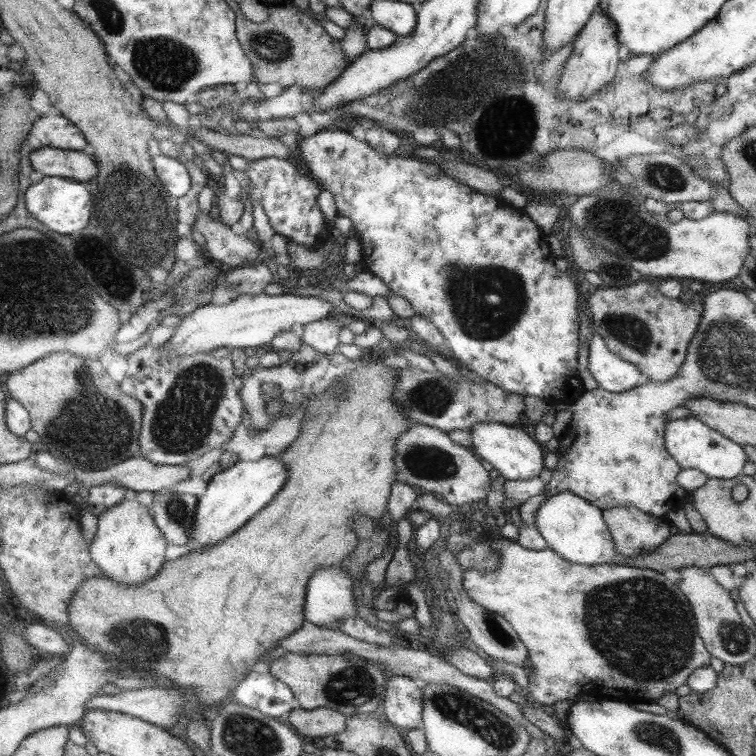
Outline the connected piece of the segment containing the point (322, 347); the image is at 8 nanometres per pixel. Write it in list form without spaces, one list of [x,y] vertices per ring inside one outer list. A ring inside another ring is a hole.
[[[328,318],[316,320],[305,324],[301,341],[320,355],[334,354],[338,352],[340,329]]]

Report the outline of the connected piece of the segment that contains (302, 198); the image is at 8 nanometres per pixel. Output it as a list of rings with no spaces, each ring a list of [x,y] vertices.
[[[274,157],[259,158],[248,161],[245,172],[250,179],[248,198],[251,204],[255,202],[262,204],[270,226],[276,233],[308,248],[320,246],[326,240],[326,236],[330,235],[330,230],[326,229],[324,213],[316,204],[316,198],[321,194],[322,187],[312,178],[304,176],[294,164],[290,164],[290,160]]]

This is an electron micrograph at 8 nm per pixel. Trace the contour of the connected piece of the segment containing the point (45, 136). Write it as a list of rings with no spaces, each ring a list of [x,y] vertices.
[[[51,113],[33,122],[30,134],[39,140],[42,147],[62,150],[84,151],[86,137],[83,131],[62,114]]]

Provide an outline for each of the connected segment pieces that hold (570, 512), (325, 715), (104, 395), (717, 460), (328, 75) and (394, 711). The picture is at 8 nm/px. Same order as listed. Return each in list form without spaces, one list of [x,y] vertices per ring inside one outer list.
[[[560,492],[548,497],[536,511],[538,532],[562,559],[576,564],[596,566],[611,563],[615,556],[615,542],[608,525],[604,522],[603,510],[574,492]]]
[[[296,707],[296,710],[286,716],[286,720],[292,723],[300,733],[310,736],[328,736],[338,734],[346,730],[347,715],[320,707],[314,710],[304,710]]]
[[[56,352],[22,370],[9,373],[6,378],[6,389],[12,394],[12,399],[20,402],[30,413],[31,429],[40,437],[44,450],[69,464],[72,470],[101,471],[144,453],[140,446],[140,435],[144,432],[143,404],[124,394],[99,360],[72,356],[70,352]]]
[[[694,417],[668,421],[664,428],[664,438],[667,449],[682,468],[701,470],[709,476],[710,480],[738,477],[742,474],[744,464],[749,461],[740,443],[732,442],[732,439]]]
[[[292,3],[267,6],[268,20],[262,24],[244,18],[242,12],[235,13],[239,42],[255,66],[256,80],[262,86],[277,82],[284,89],[300,86],[322,92],[347,69],[341,40],[328,35],[320,23]]]
[[[393,675],[387,684],[387,697],[384,698],[381,714],[406,732],[420,727],[422,690],[412,682],[412,678]]]

